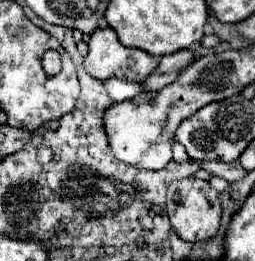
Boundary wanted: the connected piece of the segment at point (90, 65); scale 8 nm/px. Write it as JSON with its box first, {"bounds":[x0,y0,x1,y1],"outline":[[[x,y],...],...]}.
{"bounds":[85,27,159,81],"outline":[[[111,27],[95,29],[85,57],[85,69],[95,79],[117,77],[125,81],[143,81],[155,69],[155,63],[159,63],[155,55],[121,45]]]}

